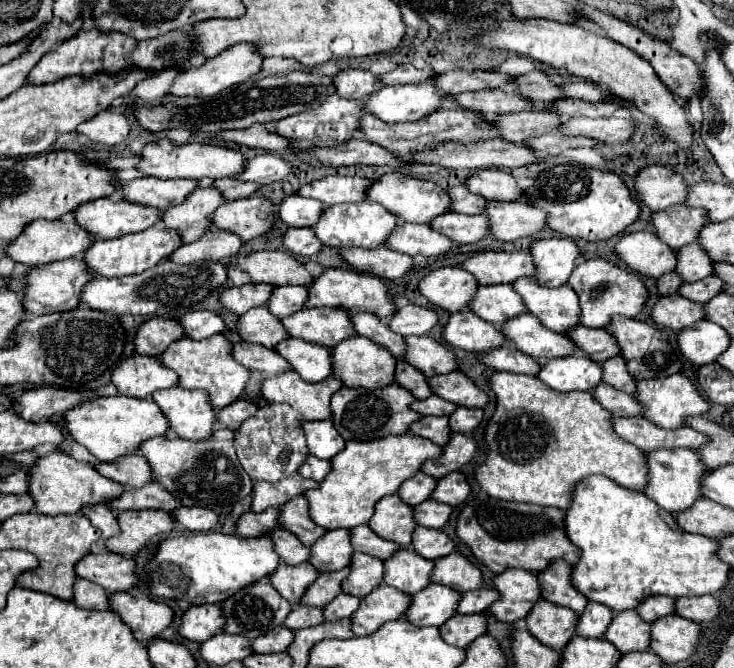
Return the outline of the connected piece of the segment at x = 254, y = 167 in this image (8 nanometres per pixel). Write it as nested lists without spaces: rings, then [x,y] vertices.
[[[263,153],[247,159],[245,171],[237,175],[239,181],[255,181],[261,185],[283,181],[293,171],[293,165],[275,153]]]

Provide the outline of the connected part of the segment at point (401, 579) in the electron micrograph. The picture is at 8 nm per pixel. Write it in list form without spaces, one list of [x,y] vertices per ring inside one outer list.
[[[399,551],[395,557],[385,561],[385,585],[391,585],[405,593],[419,593],[423,587],[429,587],[435,561],[423,559],[415,551]]]

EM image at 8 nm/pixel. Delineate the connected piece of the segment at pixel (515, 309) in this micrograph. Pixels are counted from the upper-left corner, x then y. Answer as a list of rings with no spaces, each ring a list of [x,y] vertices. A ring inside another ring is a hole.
[[[489,285],[477,289],[475,299],[471,301],[471,311],[481,319],[501,327],[505,319],[513,319],[527,309],[519,293],[513,291],[513,285]]]

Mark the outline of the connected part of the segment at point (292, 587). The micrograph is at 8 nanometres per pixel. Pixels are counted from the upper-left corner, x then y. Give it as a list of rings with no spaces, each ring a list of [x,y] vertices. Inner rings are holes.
[[[281,563],[279,569],[269,577],[269,581],[291,605],[299,605],[303,593],[317,577],[319,571],[311,563],[303,563],[295,567]]]

